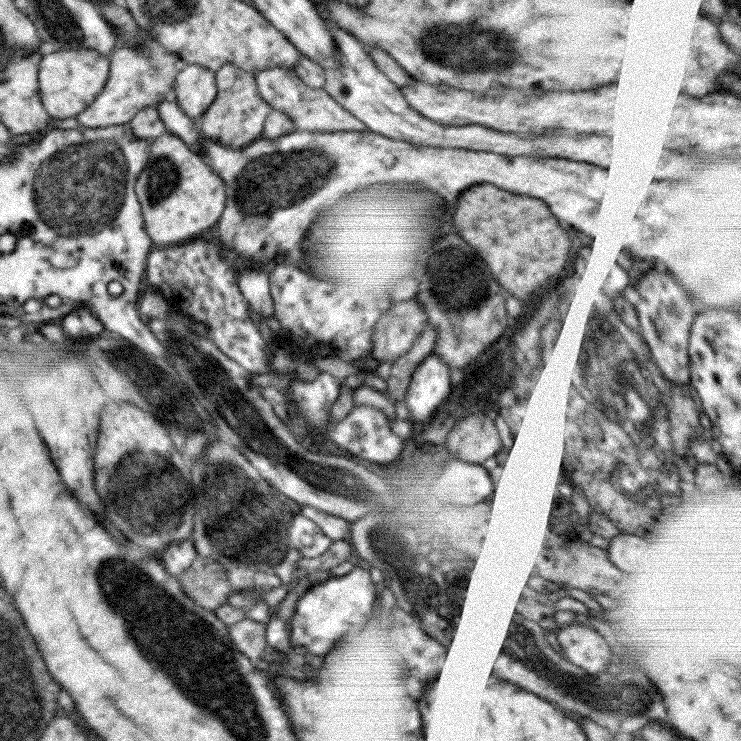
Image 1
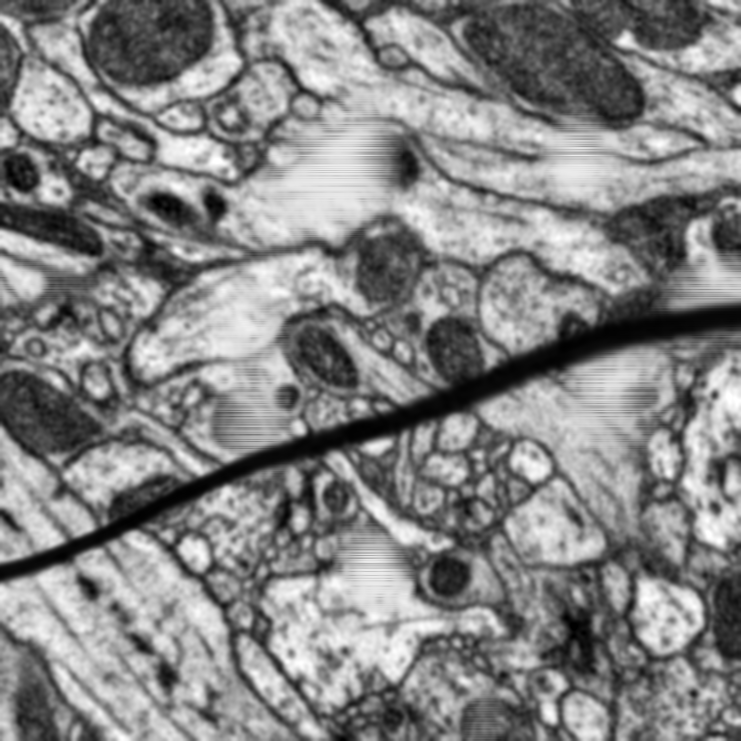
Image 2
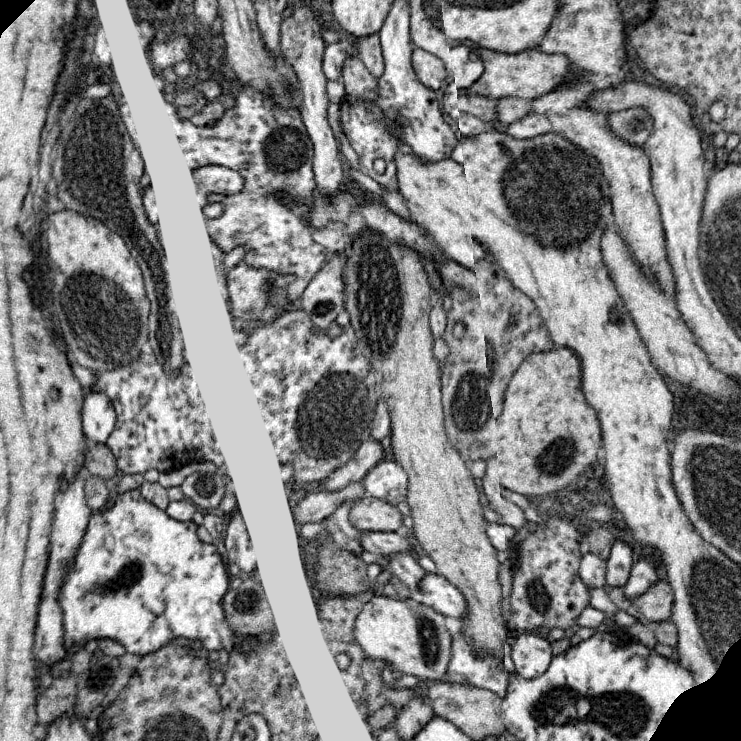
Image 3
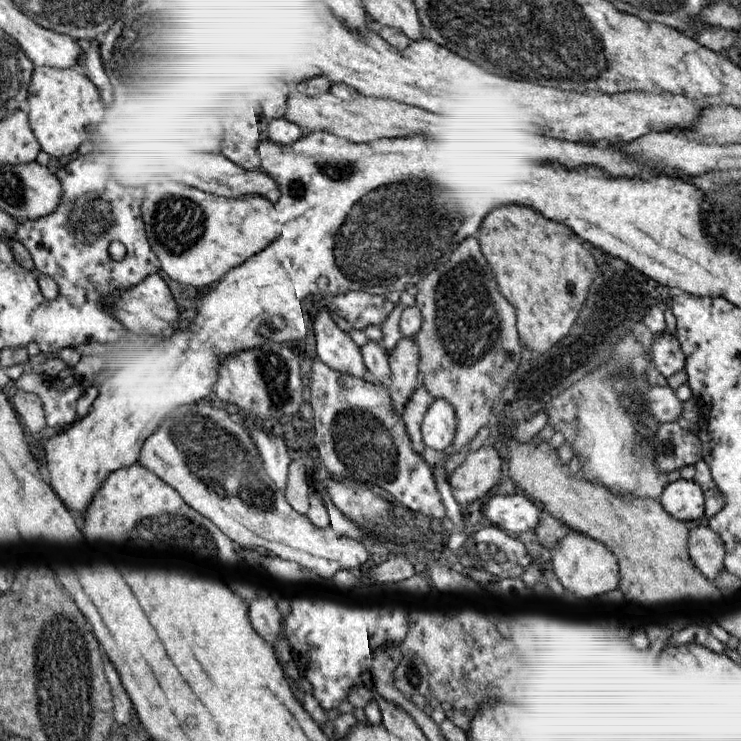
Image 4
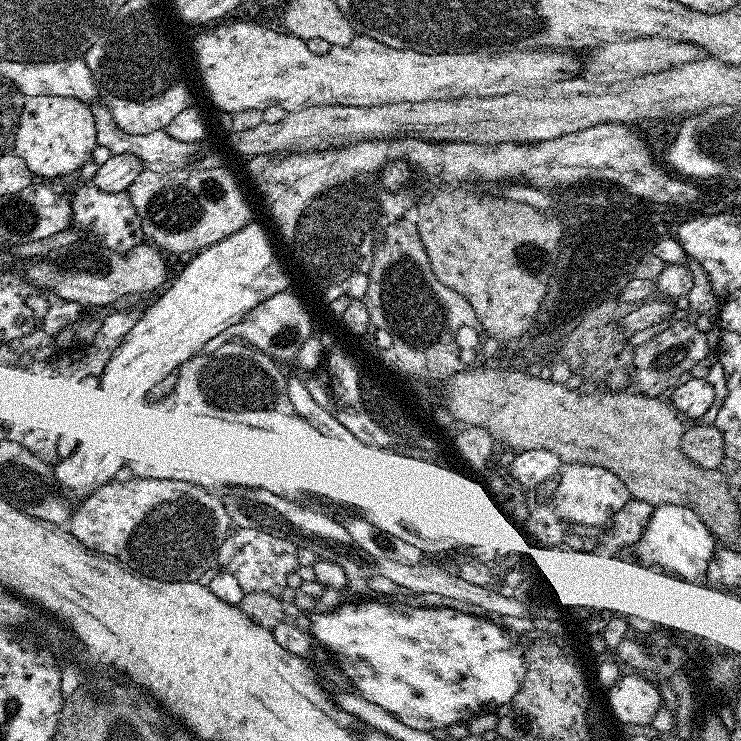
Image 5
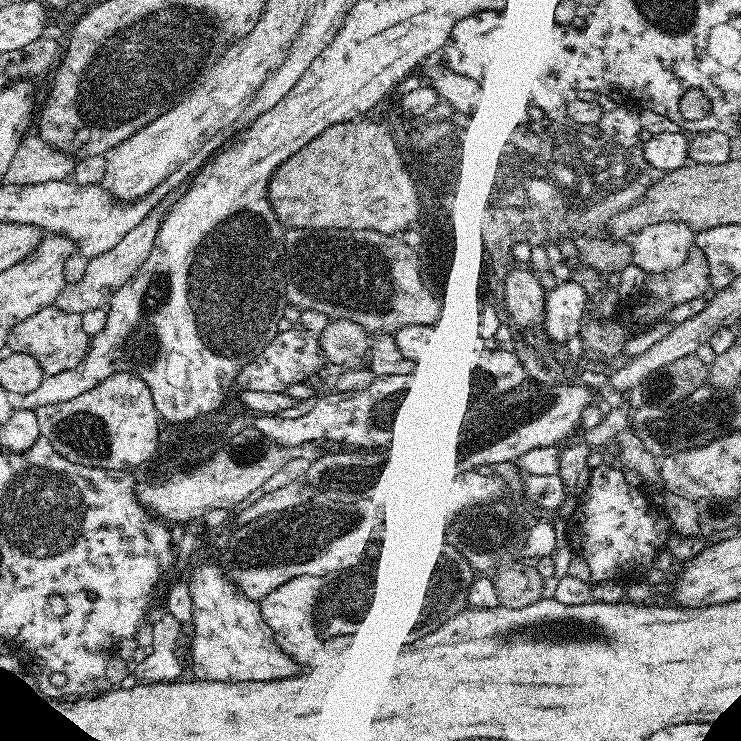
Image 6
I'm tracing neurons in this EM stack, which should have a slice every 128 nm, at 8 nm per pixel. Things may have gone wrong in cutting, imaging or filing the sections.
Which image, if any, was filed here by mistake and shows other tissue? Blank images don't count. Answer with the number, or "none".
none

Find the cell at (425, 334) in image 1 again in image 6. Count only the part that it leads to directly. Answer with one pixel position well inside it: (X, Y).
(388, 362)

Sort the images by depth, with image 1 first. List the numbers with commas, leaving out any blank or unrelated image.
1, 6, 4, 5, 2, 3

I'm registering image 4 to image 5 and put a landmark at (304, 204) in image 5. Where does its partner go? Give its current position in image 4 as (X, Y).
(354, 199)

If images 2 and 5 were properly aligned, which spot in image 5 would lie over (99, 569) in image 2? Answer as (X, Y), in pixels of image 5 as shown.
(153, 635)

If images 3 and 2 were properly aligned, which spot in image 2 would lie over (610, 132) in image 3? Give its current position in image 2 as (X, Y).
(373, 78)

